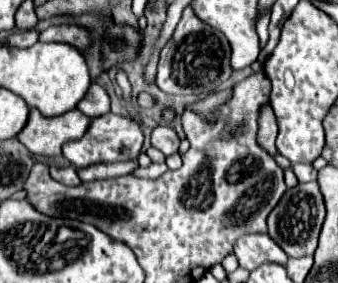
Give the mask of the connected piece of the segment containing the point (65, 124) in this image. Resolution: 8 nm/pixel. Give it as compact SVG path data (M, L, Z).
M30 108L30 118L16 138L32 154L60 156L62 144L74 138L82 138L88 126L90 126L90 118L84 116L78 108L68 110L66 114L60 114L54 118L46 118L38 110Z

